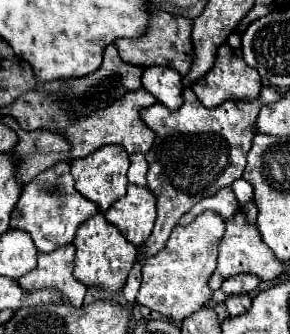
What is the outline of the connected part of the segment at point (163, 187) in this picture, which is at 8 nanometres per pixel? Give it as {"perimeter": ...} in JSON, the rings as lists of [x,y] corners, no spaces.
{"perimeter":[[[186,87],[184,89],[184,105],[180,109],[170,111],[162,103],[156,103],[156,105],[140,111],[142,121],[156,133],[156,145],[146,153],[146,161],[150,163],[148,187],[158,197],[158,219],[156,219],[150,239],[146,241],[142,259],[164,249],[172,229],[178,225],[178,219],[184,213],[188,213],[200,199],[214,195],[222,187],[228,187],[236,179],[242,177],[242,171],[246,167],[246,155],[248,155],[248,151],[252,147],[252,139],[256,135],[256,117],[260,113],[262,105],[264,105],[264,101],[260,101],[260,99],[256,99],[256,101],[232,101],[230,99],[214,109],[208,109],[198,101],[194,91],[190,87]]]}

